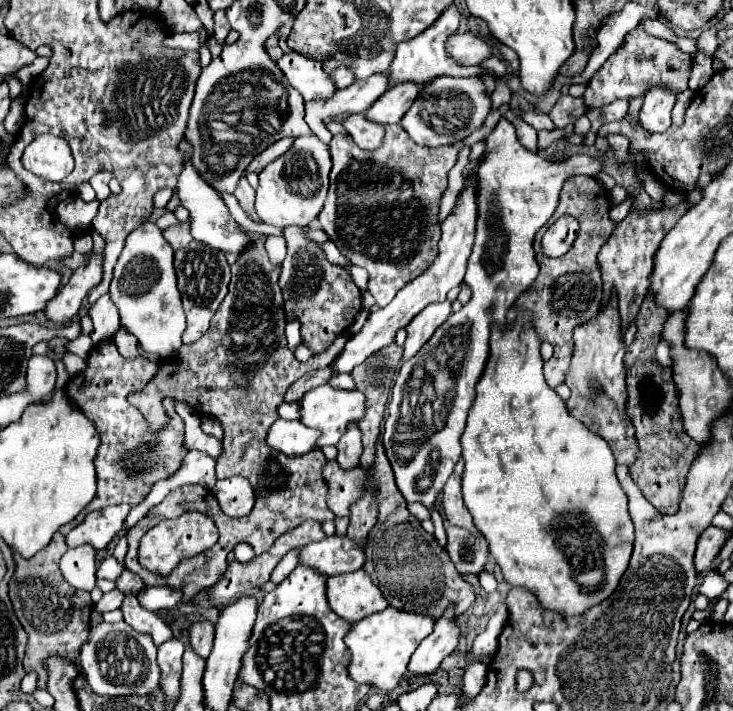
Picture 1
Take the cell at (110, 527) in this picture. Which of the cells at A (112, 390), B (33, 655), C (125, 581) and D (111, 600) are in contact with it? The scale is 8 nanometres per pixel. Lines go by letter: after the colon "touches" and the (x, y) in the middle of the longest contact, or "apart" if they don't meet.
A: touches (98, 509)
B: touches (66, 542)
C: apart
D: apart

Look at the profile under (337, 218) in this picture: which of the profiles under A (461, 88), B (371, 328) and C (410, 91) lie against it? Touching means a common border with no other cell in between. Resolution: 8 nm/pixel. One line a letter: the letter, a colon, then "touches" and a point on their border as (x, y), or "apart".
A: touches (421, 144)
B: touches (419, 274)
C: touches (391, 123)

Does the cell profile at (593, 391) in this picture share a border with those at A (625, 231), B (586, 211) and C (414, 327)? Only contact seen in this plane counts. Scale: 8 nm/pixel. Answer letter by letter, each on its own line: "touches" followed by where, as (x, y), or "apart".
A: touches (617, 309)
B: touches (573, 341)
C: apart

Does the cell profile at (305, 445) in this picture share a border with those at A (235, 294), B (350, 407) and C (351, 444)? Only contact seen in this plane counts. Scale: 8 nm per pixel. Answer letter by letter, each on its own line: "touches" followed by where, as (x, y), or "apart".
A: touches (279, 450)
B: touches (313, 429)
C: apart

